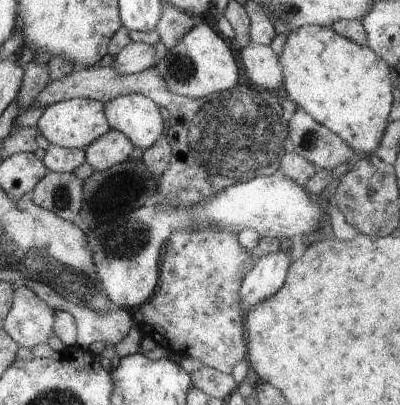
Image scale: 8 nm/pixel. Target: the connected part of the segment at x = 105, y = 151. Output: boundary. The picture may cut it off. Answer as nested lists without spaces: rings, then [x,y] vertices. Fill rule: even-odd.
[[[110,129],[86,148],[85,163],[94,172],[101,172],[130,159],[133,150],[135,147],[125,134]]]

